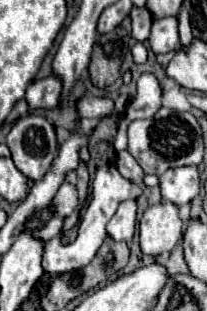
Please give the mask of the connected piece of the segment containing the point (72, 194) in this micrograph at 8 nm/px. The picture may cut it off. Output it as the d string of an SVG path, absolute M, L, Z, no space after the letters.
M63 183L55 195L55 215L71 215L73 209L79 203L79 195L77 195L77 187L71 183Z

